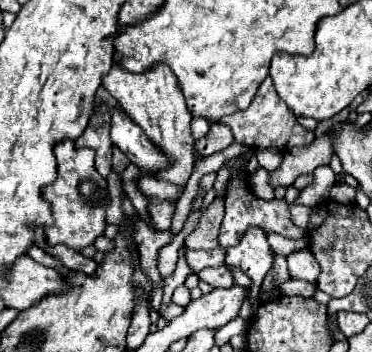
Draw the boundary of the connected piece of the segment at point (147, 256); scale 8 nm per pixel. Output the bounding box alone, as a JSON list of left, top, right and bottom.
[123,196,171,288]

